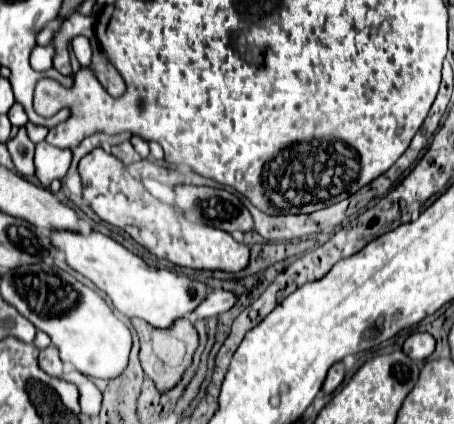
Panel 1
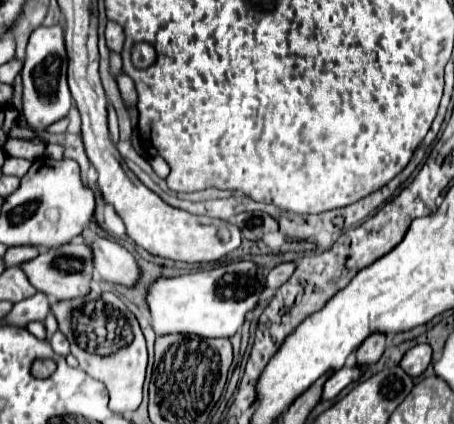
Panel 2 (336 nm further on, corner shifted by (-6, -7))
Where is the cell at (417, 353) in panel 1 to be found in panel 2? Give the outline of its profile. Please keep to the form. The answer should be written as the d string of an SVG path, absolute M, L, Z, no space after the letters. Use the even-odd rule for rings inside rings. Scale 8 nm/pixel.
M423 343L423 345L415 345L403 355L401 369L411 377L419 377L429 367L429 363L431 363L431 347Z

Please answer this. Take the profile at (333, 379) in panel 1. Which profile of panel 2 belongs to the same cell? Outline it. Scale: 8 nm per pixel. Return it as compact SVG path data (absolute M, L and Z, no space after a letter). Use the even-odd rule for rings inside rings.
M371 333L359 347L357 347L357 365L371 365L379 361L385 351L385 333Z

